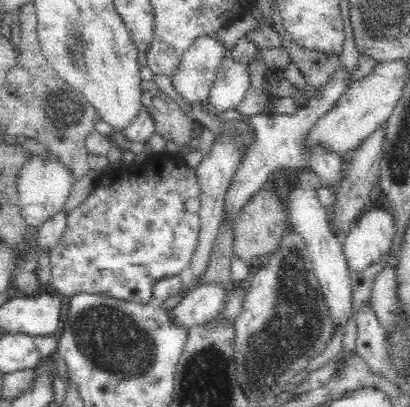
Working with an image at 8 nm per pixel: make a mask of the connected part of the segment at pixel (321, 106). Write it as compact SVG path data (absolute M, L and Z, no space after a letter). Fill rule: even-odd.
M340 65L333 72L328 82L317 88L316 96L311 98L305 107L299 106L294 114L264 112L250 116L249 121L255 128L256 140L252 147L248 148L247 156L241 166L238 167L228 192L226 192L224 217L234 219L234 222L236 222L241 208L252 198L253 194L261 190L261 186L265 184L276 169L308 166L308 162L304 159L303 138L308 134L315 121L325 112L334 108L342 93L346 92L350 84L353 83L352 74L354 74L354 69Z

